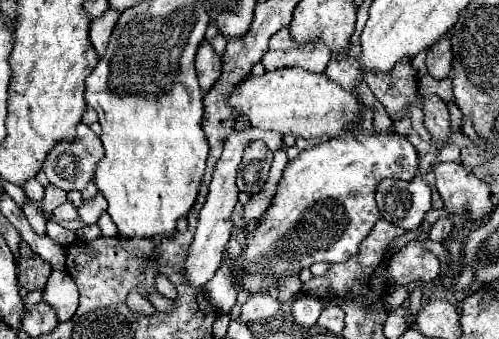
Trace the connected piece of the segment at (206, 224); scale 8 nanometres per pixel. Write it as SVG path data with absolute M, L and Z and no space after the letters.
M253 126L243 128L243 130L233 130L231 136L225 140L223 154L215 164L215 172L213 172L213 180L209 184L207 200L205 200L201 212L199 212L199 224L197 224L195 238L191 242L189 256L185 260L185 274L187 274L189 284L193 284L193 286L205 286L213 278L215 270L219 268L219 264L225 256L225 244L231 238L231 228L233 228L231 212L233 212L233 206L237 204L237 192L239 192L237 186L235 186L235 176L237 176L237 170L239 170L239 164L241 164L241 156L247 150L249 142L253 142L253 140L263 140L269 146L269 150L273 150L273 152L279 150L281 144L283 144L281 134L257 130Z

